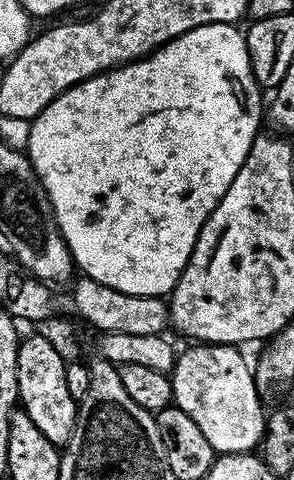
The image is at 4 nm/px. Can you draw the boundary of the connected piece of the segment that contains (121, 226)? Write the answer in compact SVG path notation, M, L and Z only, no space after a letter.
M211 23L198 29L190 29L190 33L182 33L177 39L163 43L157 51L145 55L143 59L126 63L122 67L113 67L110 71L84 79L78 85L66 89L61 95L54 97L54 101L50 101L50 105L46 105L42 113L38 113L36 118L31 120L32 128L26 156L48 195L56 223L60 226L62 237L72 254L72 262L79 270L80 267L84 270L81 272L87 278L131 295L164 297L176 288L182 269L186 269L190 261L190 253L198 241L202 225L219 205L226 189L230 189L230 181L234 181L238 169L242 169L242 161L246 161L252 142L261 130L262 88L252 72L248 41L245 32L239 31L240 29L239 26L230 23Z

